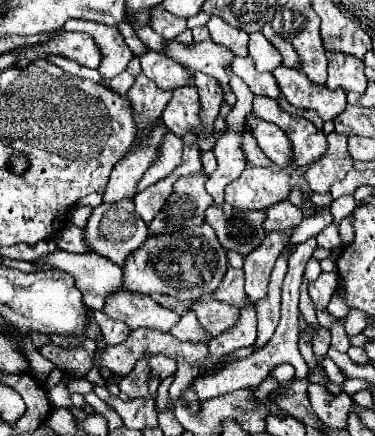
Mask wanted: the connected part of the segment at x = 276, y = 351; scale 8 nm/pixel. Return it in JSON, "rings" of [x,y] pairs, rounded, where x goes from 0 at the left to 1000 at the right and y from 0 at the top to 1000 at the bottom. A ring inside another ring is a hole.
{"rings":[[[829,544],[824,553],[792,562],[787,580],[771,594],[771,617],[755,644],[755,690],[749,690],[749,736],[728,764],[728,773],[717,778],[717,787],[707,796],[696,796],[691,805],[680,805],[669,819],[653,823],[632,823],[627,833],[605,837],[605,846],[584,846],[584,856],[563,856],[552,865],[520,869],[520,901],[536,920],[632,897],[632,892],[653,892],[653,888],[685,888],[744,833],[776,833],[792,851],[792,865],[819,865],[824,856],[824,837],[808,828],[797,796],[792,796],[792,778],[797,778],[797,654],[803,654],[803,635],[808,635],[808,617],[813,603],[829,594],[829,580],[840,571],[840,548]]]}

